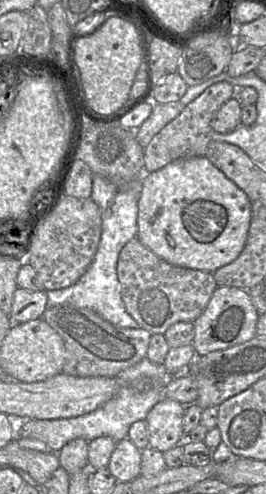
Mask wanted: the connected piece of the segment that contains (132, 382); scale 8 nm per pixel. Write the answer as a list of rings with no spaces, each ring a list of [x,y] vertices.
[[[144,357],[137,364],[121,371],[116,377],[126,382],[120,392],[111,400],[93,412],[74,418],[25,420],[21,428],[21,437],[39,439],[47,444],[50,452],[60,452],[62,447],[71,440],[81,438],[88,442],[109,436],[116,442],[128,437],[130,426],[139,420],[146,420],[148,412],[163,399],[163,390],[168,378],[164,364],[155,364]]]

